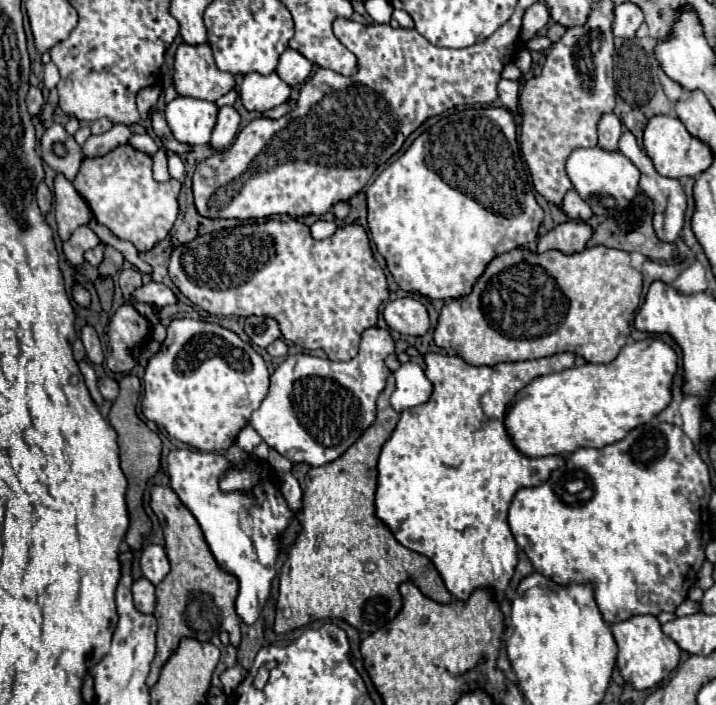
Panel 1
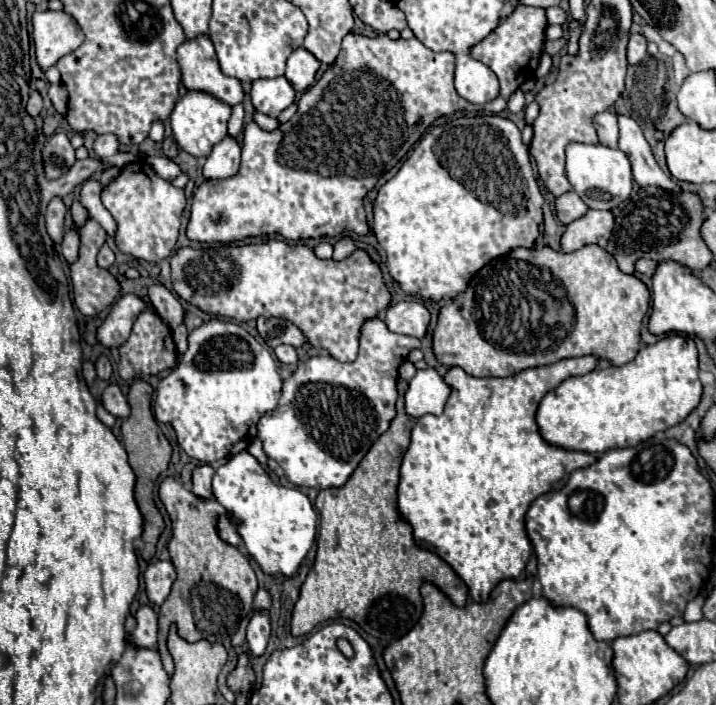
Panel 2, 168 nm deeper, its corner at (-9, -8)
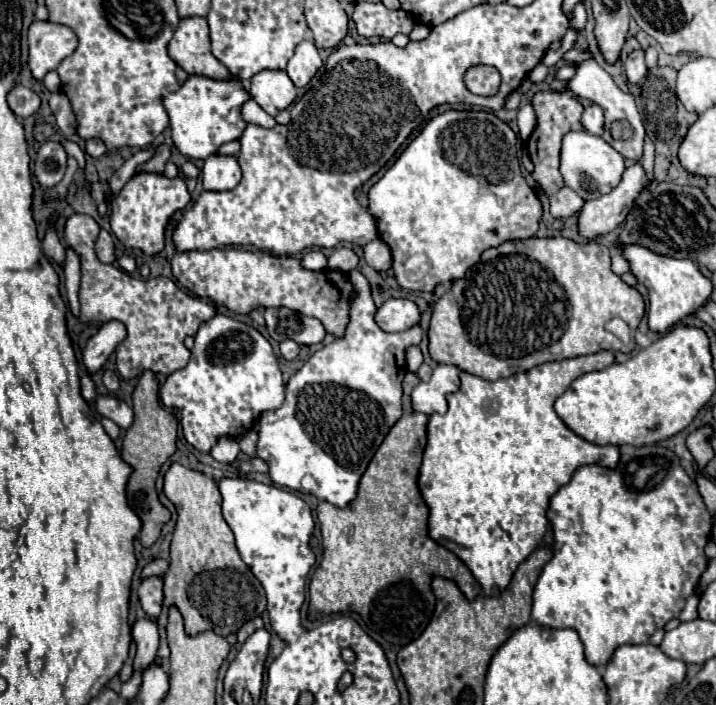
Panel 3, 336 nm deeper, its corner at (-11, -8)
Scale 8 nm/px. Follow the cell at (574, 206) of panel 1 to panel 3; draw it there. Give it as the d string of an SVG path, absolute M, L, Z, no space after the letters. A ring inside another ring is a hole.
M568 186L560 188L554 196L550 196L550 214L558 220L574 216L584 206L584 200Z

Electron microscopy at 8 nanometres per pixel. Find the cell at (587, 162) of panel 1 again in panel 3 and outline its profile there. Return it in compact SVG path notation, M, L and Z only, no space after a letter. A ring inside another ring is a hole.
M586 130L582 132L568 132L562 140L562 160L560 160L560 172L564 176L566 186L570 186L578 196L584 200L594 200L596 196L604 196L620 184L622 174L626 170L624 156L616 152L604 138L594 136Z

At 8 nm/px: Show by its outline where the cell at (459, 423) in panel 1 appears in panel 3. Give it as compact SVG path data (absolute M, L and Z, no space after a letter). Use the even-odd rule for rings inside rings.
M596 352L596 354L588 354L588 356L578 356L578 358L568 358L568 360L558 360L558 362L546 362L546 364L540 364L536 368L530 368L526 372L520 372L516 376L510 376L510 378L500 378L496 382L490 382L490 380L482 380L478 376L472 376L468 372L462 372L460 374L460 390L450 394L448 396L448 412L444 416L440 414L432 414L430 420L428 420L428 440L426 440L426 448L424 448L424 454L422 454L422 466L420 466L420 476L418 476L418 488L420 488L420 494L422 494L422 500L428 504L428 510L430 510L430 516L428 516L428 534L432 536L432 540L436 540L438 544L442 544L444 548L448 548L450 552L454 552L468 568L470 572L474 574L474 578L480 582L482 590L486 596L500 596L502 590L508 586L514 570L538 548L540 540L544 538L546 534L546 526L548 526L548 520L546 520L546 510L548 510L548 500L552 494L558 492L558 488L566 486L568 480L572 478L572 474L576 472L576 468L580 468L582 464L596 464L600 462L600 466L606 466L606 468L614 468L618 464L618 458L620 458L620 452L616 446L596 446L596 444L590 444L586 442L584 438L576 436L560 418L558 414L554 412L554 400L558 396L562 396L562 392L580 376L588 374L588 372L594 372L594 370L602 370L602 368L608 368L614 364L614 354L612 352Z

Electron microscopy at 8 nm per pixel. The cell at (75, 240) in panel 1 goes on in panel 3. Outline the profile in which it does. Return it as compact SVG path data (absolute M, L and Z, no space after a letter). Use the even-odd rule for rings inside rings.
M72 214L66 220L66 228L64 228L64 240L70 248L76 250L76 254L80 256L82 262L82 284L80 284L80 320L82 322L106 322L106 320L120 320L126 324L128 328L128 336L126 340L116 348L116 366L118 372L124 380L132 380L136 376L140 376L144 370L152 370L154 374L172 374L180 368L184 368L184 364L188 364L190 360L190 350L184 346L184 338L190 334L196 334L200 324L204 324L206 320L210 320L216 314L216 306L208 300L196 298L196 296L188 296L186 292L182 292L172 280L168 278L152 278L152 280L136 280L130 274L126 274L124 270L118 270L116 266L110 264L102 264L94 252L94 244L96 238L100 234L100 226L98 222L88 216L88 214Z

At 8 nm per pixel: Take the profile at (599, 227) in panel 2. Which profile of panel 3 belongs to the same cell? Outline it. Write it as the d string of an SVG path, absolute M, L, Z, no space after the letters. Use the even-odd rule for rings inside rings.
M640 162L626 168L622 182L606 196L590 200L582 206L578 216L578 234L586 240L596 240L614 228L618 228L628 210L634 204L634 198L646 186L646 172Z

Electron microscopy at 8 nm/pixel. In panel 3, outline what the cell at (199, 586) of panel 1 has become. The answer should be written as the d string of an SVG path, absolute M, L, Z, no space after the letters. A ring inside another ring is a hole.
M172 464L164 476L164 494L178 512L170 544L170 568L164 574L164 606L162 614L156 618L160 630L158 656L162 658L162 664L168 664L170 648L166 644L166 618L170 606L180 610L188 636L206 630L212 630L218 636L228 636L266 610L266 596L250 570L246 582L246 564L242 562L232 530L220 512L222 496L216 480L180 464ZM244 606L248 606L248 620L244 620Z

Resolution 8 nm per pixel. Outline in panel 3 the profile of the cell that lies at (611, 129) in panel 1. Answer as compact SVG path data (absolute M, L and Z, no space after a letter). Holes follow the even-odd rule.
M596 104L588 106L584 110L584 114L582 114L582 124L590 134L602 136L604 134L604 110L600 106L596 106Z

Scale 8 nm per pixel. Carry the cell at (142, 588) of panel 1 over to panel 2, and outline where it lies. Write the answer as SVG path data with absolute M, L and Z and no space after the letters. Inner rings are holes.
M142 606L136 614L136 628L128 634L128 642L136 648L156 648L158 614L150 606Z

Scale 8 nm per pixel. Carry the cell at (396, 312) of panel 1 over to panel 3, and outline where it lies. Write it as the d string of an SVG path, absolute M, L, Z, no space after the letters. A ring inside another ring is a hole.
M390 298L378 308L376 322L384 332L404 332L420 324L420 310L412 300Z

